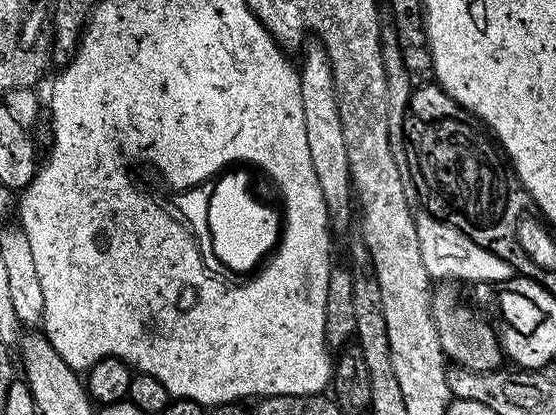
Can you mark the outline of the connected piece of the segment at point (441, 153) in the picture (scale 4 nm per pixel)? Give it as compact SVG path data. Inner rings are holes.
M429 81L426 87L414 86L403 121L412 186L417 187L426 212L450 223L476 245L507 261L522 276L524 271L533 271L535 264L531 257L525 259L527 253L517 236L517 227L526 214L525 189L492 134L480 126L472 127L472 123L474 115L459 106L436 82Z

